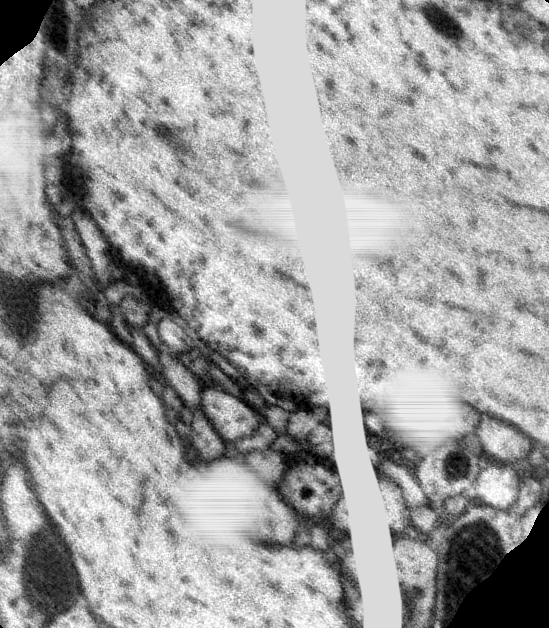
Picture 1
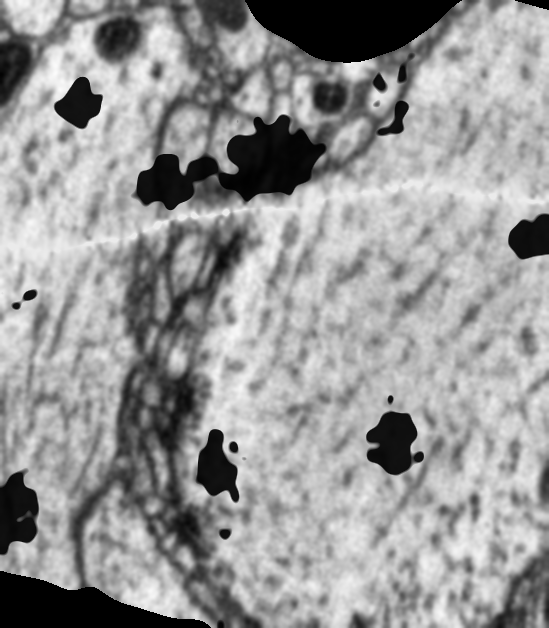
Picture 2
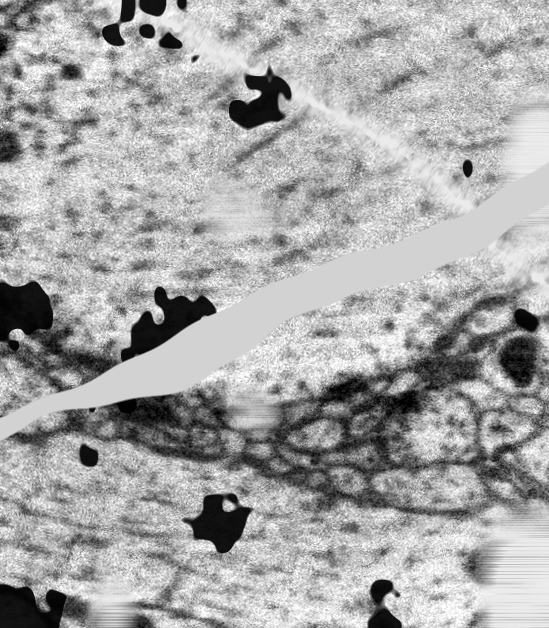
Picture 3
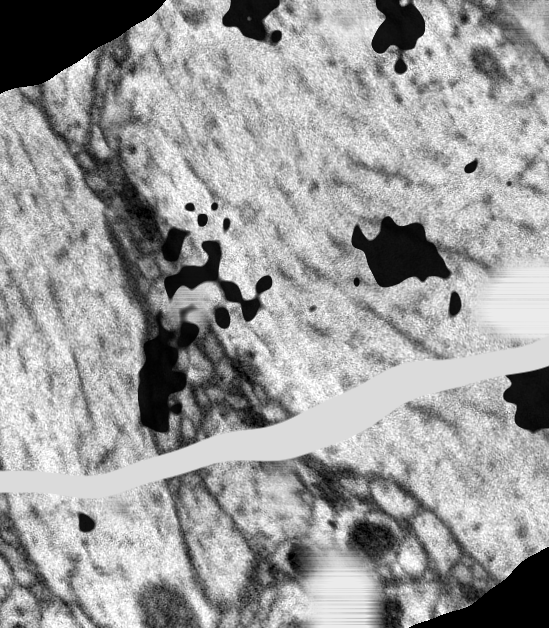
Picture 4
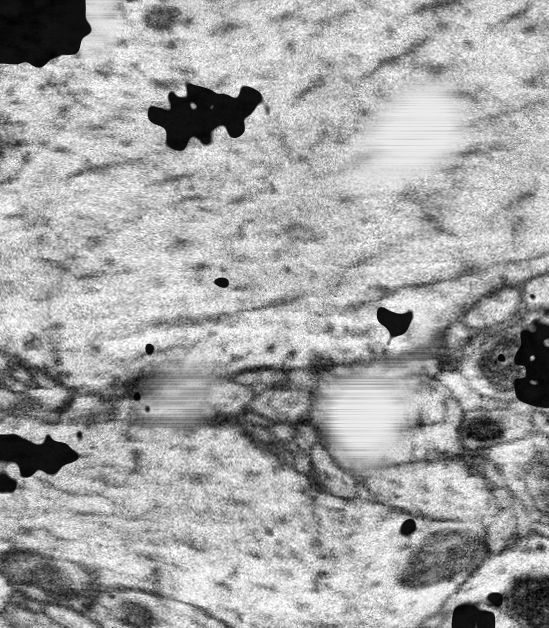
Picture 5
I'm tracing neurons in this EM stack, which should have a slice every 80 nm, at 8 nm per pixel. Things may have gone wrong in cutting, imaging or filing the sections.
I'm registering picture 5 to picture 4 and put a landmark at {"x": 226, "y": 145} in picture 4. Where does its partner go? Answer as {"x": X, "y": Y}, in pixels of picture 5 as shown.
{"x": 118, "y": 262}

